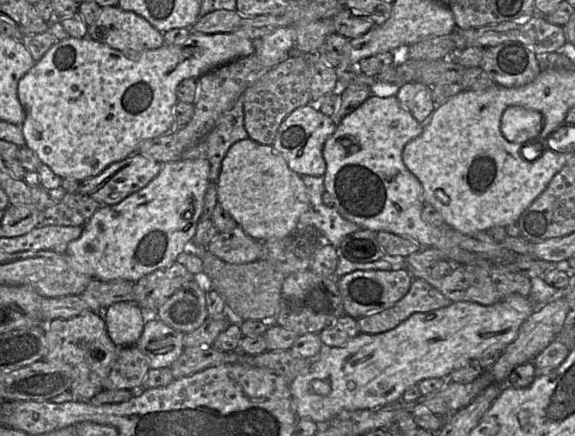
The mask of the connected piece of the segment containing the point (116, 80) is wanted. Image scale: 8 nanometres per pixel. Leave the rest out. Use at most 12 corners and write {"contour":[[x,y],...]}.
{"contour":[[233,33],[127,54],[56,42],[19,80],[26,145],[81,182],[175,128]]}

